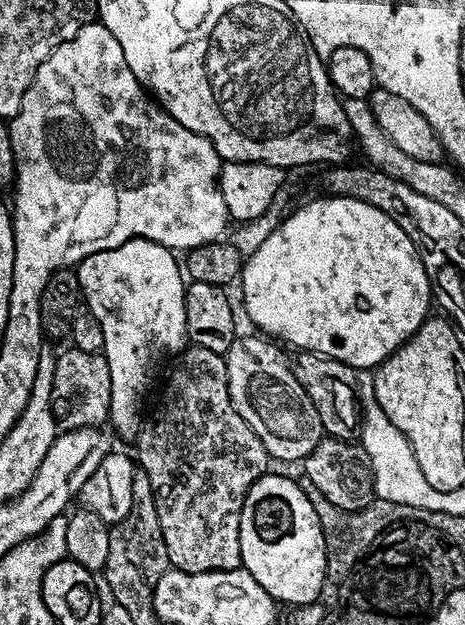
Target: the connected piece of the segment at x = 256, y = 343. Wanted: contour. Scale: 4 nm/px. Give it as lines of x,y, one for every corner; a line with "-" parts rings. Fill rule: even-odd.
237,335
224,356
230,402
234,402
234,410
246,418
246,426
258,434
273,461
303,461
314,446
325,439
322,419
307,397
305,385
292,373
287,358
280,353
281,345
263,335
255,335

